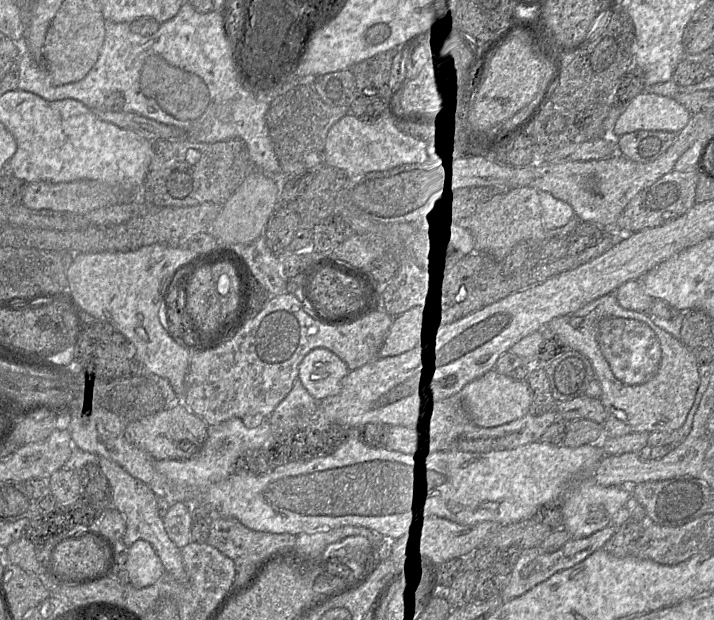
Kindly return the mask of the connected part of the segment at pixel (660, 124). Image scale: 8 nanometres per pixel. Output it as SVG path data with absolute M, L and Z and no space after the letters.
M643 91L629 102L613 132L619 137L639 130L679 133L688 124L691 115L674 98Z

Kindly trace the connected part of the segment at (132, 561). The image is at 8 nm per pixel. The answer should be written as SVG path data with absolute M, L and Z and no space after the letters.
M137 540L126 551L127 583L135 588L153 585L164 573L164 566L150 543Z

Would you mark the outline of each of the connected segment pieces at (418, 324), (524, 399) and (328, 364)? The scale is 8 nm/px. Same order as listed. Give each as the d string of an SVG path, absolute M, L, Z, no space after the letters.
M412 307L393 316L389 333L378 353L378 358L402 354L413 349L423 338L422 311Z
M491 370L468 383L460 392L460 404L470 422L480 427L497 427L517 420L529 412L532 391L525 380L516 380Z
M325 348L311 350L298 367L298 378L316 400L338 394L348 373L347 364Z

